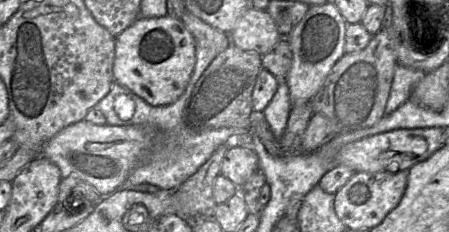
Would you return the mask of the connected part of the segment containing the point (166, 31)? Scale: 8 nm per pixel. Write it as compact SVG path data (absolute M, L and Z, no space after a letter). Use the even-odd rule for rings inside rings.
M139 17L116 36L114 82L152 106L170 105L184 93L196 64L196 40L181 19Z

